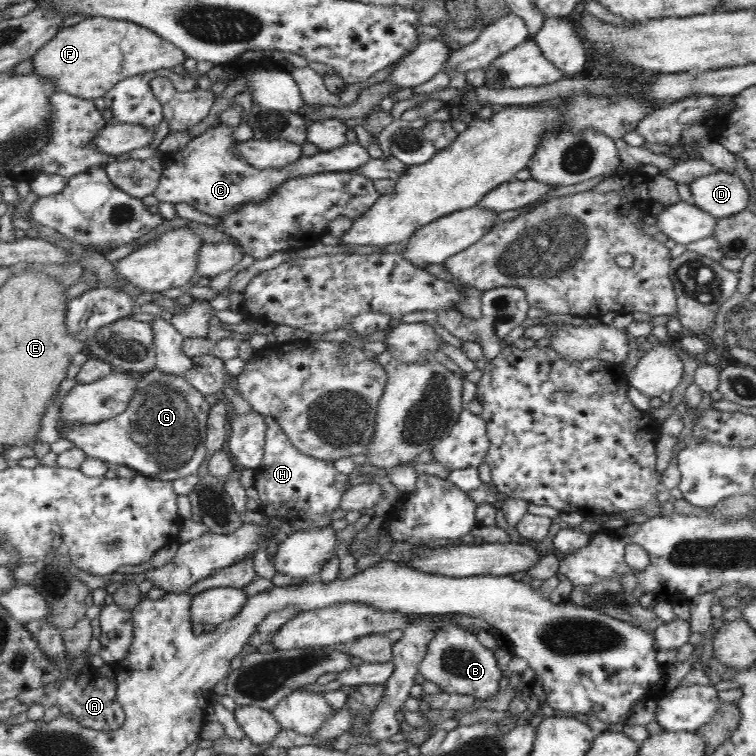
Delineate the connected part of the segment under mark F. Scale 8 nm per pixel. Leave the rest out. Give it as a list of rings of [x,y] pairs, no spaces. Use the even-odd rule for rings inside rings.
[[[90,17],[80,24],[61,28],[54,40],[42,46],[32,58],[34,75],[56,85],[56,91],[85,100],[103,97],[120,80],[172,68],[188,59],[166,39],[126,20]]]

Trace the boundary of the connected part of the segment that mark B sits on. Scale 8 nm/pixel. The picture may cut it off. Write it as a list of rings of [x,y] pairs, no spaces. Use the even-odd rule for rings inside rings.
[[[446,624],[436,632],[427,646],[427,653],[420,662],[418,673],[426,680],[438,684],[442,692],[468,694],[481,701],[488,700],[498,692],[498,682],[503,677],[494,652],[482,646],[472,630],[456,624]]]

